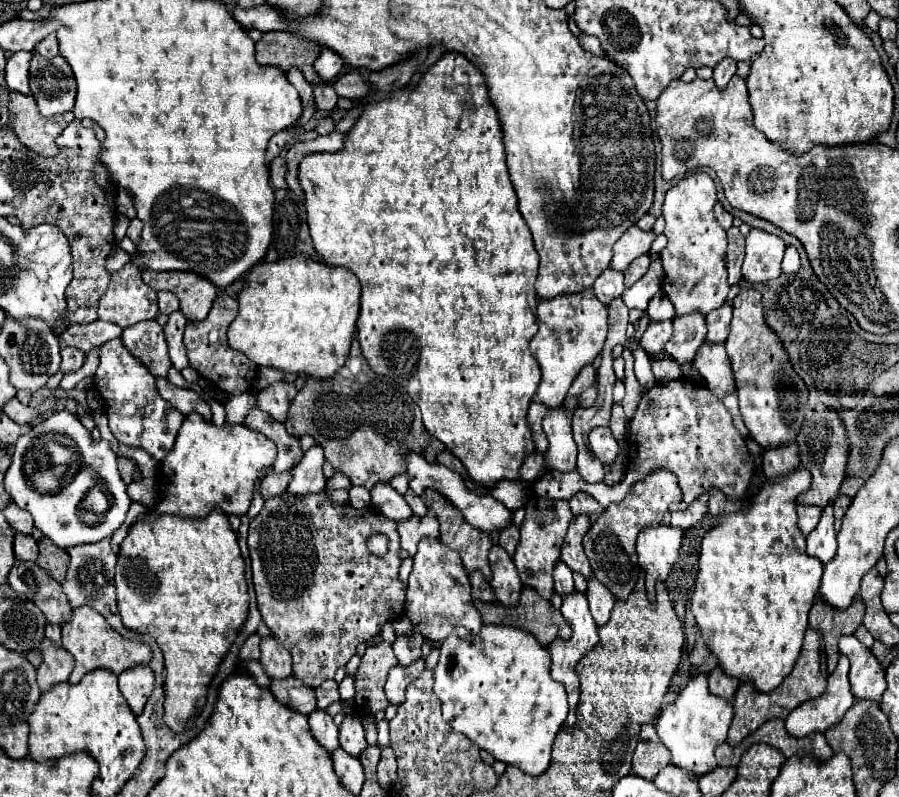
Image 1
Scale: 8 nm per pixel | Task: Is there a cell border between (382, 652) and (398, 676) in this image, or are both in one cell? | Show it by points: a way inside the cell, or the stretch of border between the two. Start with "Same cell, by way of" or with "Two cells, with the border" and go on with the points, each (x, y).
Two cells, with the border (391, 703), (388, 700), (388, 698), (386, 698), (384, 686), (390, 668), (398, 664)

